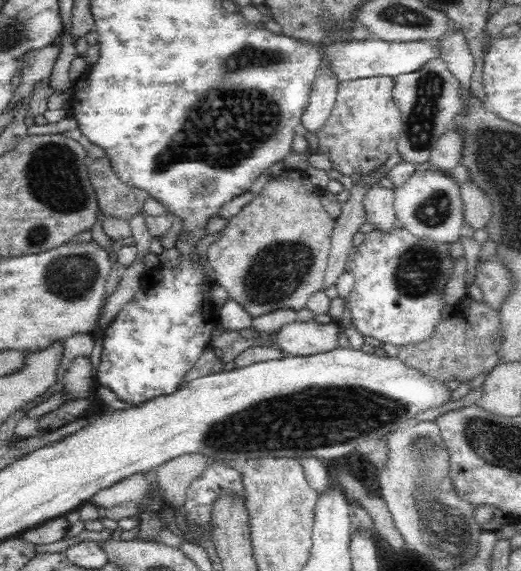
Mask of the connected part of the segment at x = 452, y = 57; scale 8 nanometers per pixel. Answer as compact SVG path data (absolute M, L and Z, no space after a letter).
M450 32L440 44L442 53L439 57L446 61L447 68L454 73L459 88L469 91L471 77L474 71L474 58L469 52L463 33Z

